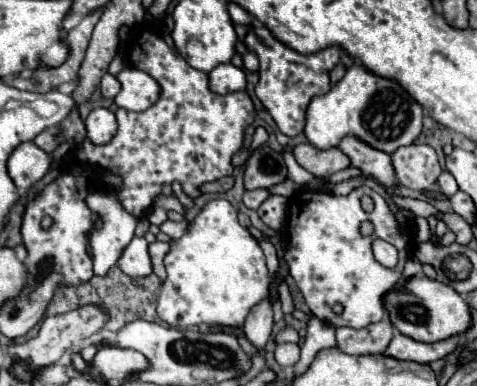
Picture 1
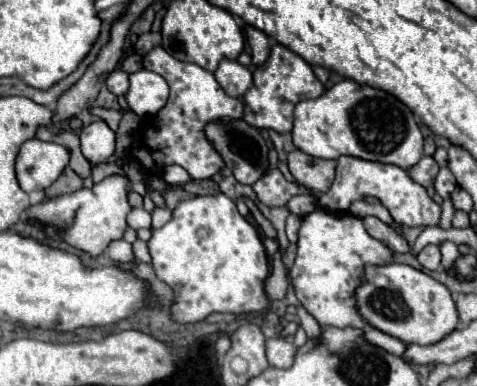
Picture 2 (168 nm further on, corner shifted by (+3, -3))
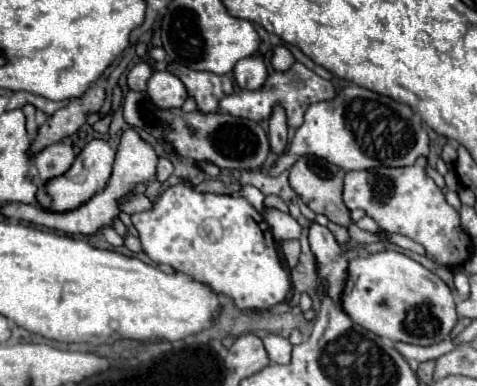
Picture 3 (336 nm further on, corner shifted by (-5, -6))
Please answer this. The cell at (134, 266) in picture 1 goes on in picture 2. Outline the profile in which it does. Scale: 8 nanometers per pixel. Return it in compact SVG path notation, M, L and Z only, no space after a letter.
M118 239L118 241L112 241L108 245L108 255L114 263L128 263L128 261L134 261L134 253L132 253L132 245L126 243L124 239Z

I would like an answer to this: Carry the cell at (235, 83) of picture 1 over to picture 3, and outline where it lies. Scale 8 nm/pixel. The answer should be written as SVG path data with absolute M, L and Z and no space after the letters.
M250 56L250 58L236 62L236 66L234 66L236 84L242 90L258 90L264 84L266 76L268 76L268 70L266 70L266 64L262 58Z

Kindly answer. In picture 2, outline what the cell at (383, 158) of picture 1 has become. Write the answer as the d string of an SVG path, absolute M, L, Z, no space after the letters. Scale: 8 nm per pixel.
M340 157L336 161L336 179L328 193L320 195L320 207L328 211L348 211L348 207L364 197L376 197L392 215L392 219L402 227L426 227L438 225L440 221L440 205L426 193L426 189L412 181L408 171L402 167L392 167L384 163L372 163L356 157Z

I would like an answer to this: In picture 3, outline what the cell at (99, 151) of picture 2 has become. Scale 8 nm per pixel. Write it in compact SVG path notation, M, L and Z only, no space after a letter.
M94 138L90 140L80 156L76 158L76 162L72 164L72 168L58 176L58 178L52 178L48 180L46 184L42 184L38 188L38 204L46 210L52 210L52 212L66 212L66 210L74 210L78 208L80 204L84 204L90 196L94 196L96 192L100 192L104 188L104 184L108 182L110 178L110 172L112 172L112 164L114 164L114 156L116 156L116 150L110 146L108 140L102 140L102 138Z

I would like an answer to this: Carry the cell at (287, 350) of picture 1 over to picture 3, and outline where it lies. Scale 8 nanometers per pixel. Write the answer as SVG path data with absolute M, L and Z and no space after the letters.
M268 334L264 338L264 346L270 356L270 362L274 362L274 364L288 364L290 362L292 344L288 342L288 338L282 338L278 334Z

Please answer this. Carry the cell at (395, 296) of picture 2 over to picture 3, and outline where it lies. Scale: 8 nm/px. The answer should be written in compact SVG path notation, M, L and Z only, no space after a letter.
M376 252L350 260L342 308L374 334L420 346L442 342L458 322L452 290L434 272L400 252Z

